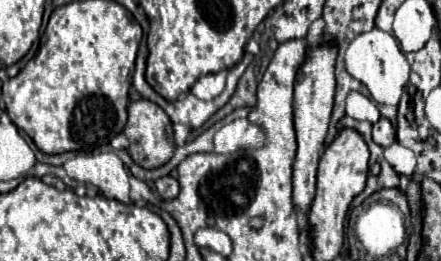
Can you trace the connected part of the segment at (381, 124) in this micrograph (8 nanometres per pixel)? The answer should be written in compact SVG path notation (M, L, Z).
M380 118L374 126L372 126L372 138L374 138L374 142L376 144L380 144L380 146L390 146L394 140L396 140L396 132L394 132L394 128L392 128L392 124L390 124L390 120L388 118Z

